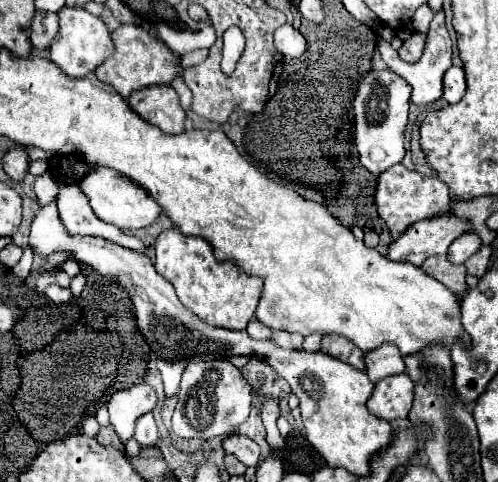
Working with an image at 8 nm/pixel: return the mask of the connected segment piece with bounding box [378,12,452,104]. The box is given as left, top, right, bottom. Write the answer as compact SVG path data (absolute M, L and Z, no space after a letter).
M444 12L434 14L432 22L430 22L430 30L428 30L428 38L426 38L426 46L424 46L424 54L416 64L408 64L402 62L398 52L384 42L382 38L378 40L378 48L382 54L382 60L390 66L390 70L394 70L396 74L400 74L410 86L412 86L412 102L414 104L424 104L424 102L436 102L442 96L442 78L446 74L446 70L452 66L452 48L450 48L450 36L448 30L444 26Z

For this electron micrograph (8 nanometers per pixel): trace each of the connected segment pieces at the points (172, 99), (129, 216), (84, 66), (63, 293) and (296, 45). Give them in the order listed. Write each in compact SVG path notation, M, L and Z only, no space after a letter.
M156 84L136 90L130 94L128 104L144 120L168 134L178 134L186 126L186 112L182 110L180 98L172 86Z
M94 168L92 172L88 172L80 182L80 190L86 194L94 214L100 220L114 224L126 232L134 232L144 226L150 226L162 212L160 206L152 200L152 196L144 188L140 188L138 184L132 184L126 176L120 176L110 168Z
M62 8L58 12L58 34L50 42L50 58L68 74L74 78L86 76L88 72L94 72L104 58L110 56L112 52L112 40L110 32L104 26L104 22L92 14L88 14L84 8Z
M50 284L50 286L44 290L44 294L46 294L52 302L56 302L56 304L64 304L64 302L72 300L72 292L70 292L68 288L60 288L58 284Z
M282 24L274 32L274 46L282 56L290 58L298 58L306 52L306 40L292 24Z

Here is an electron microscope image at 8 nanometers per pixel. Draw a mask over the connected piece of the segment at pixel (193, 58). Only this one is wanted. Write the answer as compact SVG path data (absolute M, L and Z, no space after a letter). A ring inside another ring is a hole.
M194 50L194 52L188 52L182 56L182 64L184 66L192 66L192 64L198 64L198 62L204 62L208 58L208 50Z

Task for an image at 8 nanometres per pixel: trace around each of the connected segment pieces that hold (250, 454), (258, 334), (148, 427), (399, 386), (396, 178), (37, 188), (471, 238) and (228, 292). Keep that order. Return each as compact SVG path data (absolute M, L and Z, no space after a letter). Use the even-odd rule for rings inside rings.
M228 436L224 440L224 450L228 454L234 454L240 462L244 462L246 466L256 466L258 456L260 456L260 448L254 440L250 440L248 436Z
M252 320L246 330L248 330L248 334L250 334L252 338L272 338L272 336L274 336L274 330L272 330L272 328L262 326L262 324L256 322L256 320Z
M152 412L142 414L142 416L136 420L136 430L134 430L134 436L136 436L136 440L140 442L140 446L154 446L154 444L156 444L156 438L158 438L158 428L156 428L154 414L152 414Z
M394 374L374 384L368 398L368 410L370 414L390 422L396 418L406 418L412 408L412 400L414 384L408 380L408 374Z
M396 164L378 176L374 200L378 206L378 215L384 220L392 242L396 238L396 230L404 232L418 220L442 216L450 211L448 186L436 176L422 176L416 170L408 170L404 164Z
M44 174L44 176L38 176L38 178L36 178L36 182L34 182L34 192L36 192L36 196L38 196L38 204L40 204L40 206L46 206L46 204L50 204L52 200L56 200L56 196L58 196L58 184L56 184L48 174Z
M470 232L468 236L460 236L460 240L452 242L452 248L448 250L448 260L454 264L464 264L474 252L478 252L482 246L482 240L478 234Z
M172 228L158 236L156 240L156 272L160 272L176 290L180 302L196 312L204 322L228 330L244 330L256 312L262 280L258 276L248 276L240 272L234 264L220 264L214 258L212 246L198 236L186 236Z

